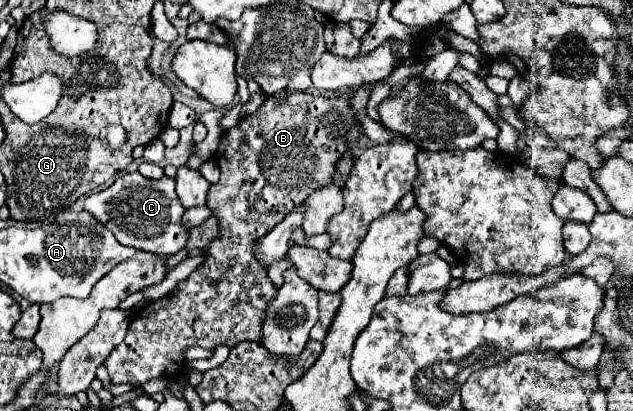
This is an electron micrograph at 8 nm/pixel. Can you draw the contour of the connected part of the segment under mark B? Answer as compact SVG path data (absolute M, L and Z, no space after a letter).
M293 92L293 94L289 94L289 96L283 98L283 100L277 100L275 96L269 96L269 98L257 108L257 112L253 112L253 114L247 116L247 118L241 118L237 126L233 126L233 128L229 128L229 130L223 132L223 136L221 136L221 152L219 152L219 148L217 148L217 152L213 154L213 160L215 160L215 162L219 164L219 168L221 168L221 180L211 186L211 190L209 190L209 200L207 200L209 208L211 208L215 214L219 214L219 236L205 248L205 252L207 252L205 262L203 262L185 282L181 282L181 284L179 284L175 290L171 290L165 298L159 298L159 300L147 304L145 310L141 308L141 310L131 318L125 340L123 340L119 346L115 346L113 352L109 354L109 358L105 360L105 366L107 366L107 370L109 370L109 376L111 376L111 382L113 382L113 384L139 384L139 382L147 382L147 380L151 380L151 378L167 378L167 380L169 380L169 378L175 378L173 374L177 374L181 368L185 368L183 352L185 352L185 348L189 348L189 346L201 346L201 348L205 348L205 350L215 352L217 346L233 348L235 344L239 344L239 342L243 342L243 340L253 340L253 342L259 342L259 340L261 340L261 322L263 322L263 316L265 316L263 312L265 312L267 302L275 296L275 286L269 282L265 270L257 270L257 266L253 266L253 242L257 242L257 238L265 236L265 232L269 232L269 230L271 230L275 224L279 224L295 206L299 206L299 204L307 198L309 190L315 190L317 186L325 186L325 182L331 182L333 172L335 172L335 162L341 158L341 154L343 154L347 148L351 148L351 146L357 142L359 130L361 130L361 128L359 128L357 116L353 114L353 108L349 106L349 102L347 102L345 98L315 98L315 96L307 94L307 92Z

